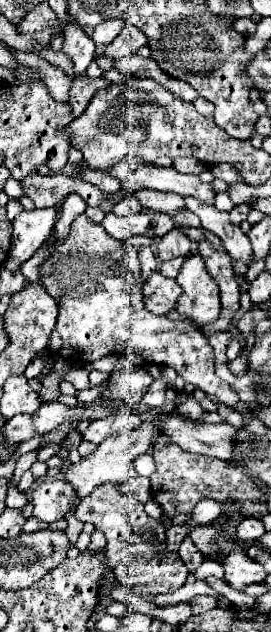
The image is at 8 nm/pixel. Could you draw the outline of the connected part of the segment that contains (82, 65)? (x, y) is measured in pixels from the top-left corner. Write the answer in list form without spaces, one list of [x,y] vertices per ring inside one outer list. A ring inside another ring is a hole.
[[[72,21],[70,25],[66,25],[64,29],[66,29],[66,33],[64,33],[66,39],[64,39],[62,51],[72,57],[76,73],[78,73],[78,75],[84,75],[86,67],[88,67],[88,65],[92,63],[92,59],[94,59],[94,49],[96,49],[96,45],[94,45],[94,41],[86,35],[84,27],[78,25],[76,21]]]

